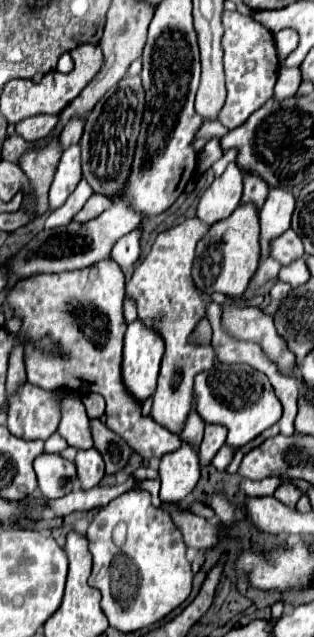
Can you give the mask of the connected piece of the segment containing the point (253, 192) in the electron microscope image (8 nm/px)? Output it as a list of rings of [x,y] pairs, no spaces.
[[[243,170],[243,184],[245,184],[245,190],[243,190],[241,202],[255,202],[261,208],[267,198],[267,190],[269,190],[265,180],[261,180],[261,176],[257,176],[255,172]]]

